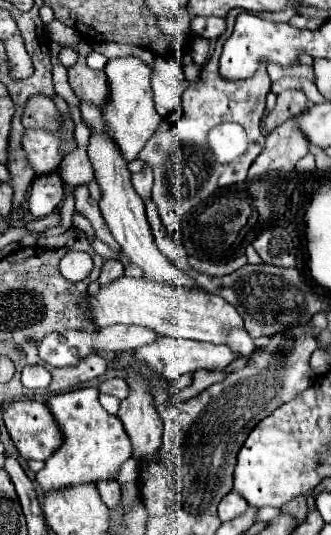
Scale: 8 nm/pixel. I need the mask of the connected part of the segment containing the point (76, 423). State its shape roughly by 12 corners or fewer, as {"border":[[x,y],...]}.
{"border":[[98,389],[52,395],[64,443],[42,491],[116,479],[132,455]]}

